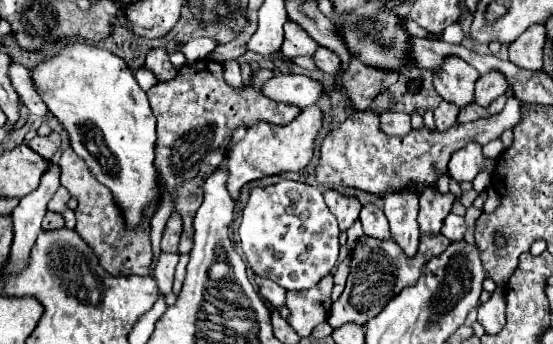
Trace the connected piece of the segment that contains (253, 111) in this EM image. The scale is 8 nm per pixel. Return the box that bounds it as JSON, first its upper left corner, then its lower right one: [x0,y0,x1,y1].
[148,58,300,254]

